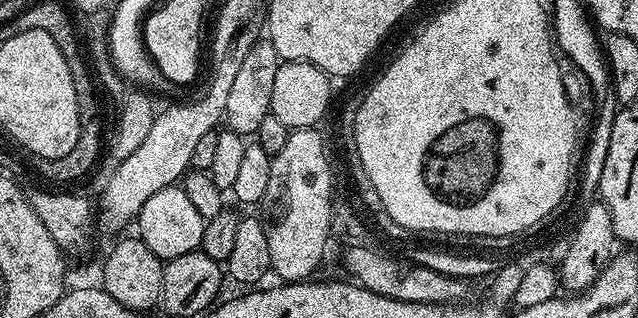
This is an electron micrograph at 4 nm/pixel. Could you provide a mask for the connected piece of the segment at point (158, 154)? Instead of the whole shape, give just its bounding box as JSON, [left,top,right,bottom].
[99,33,254,231]

